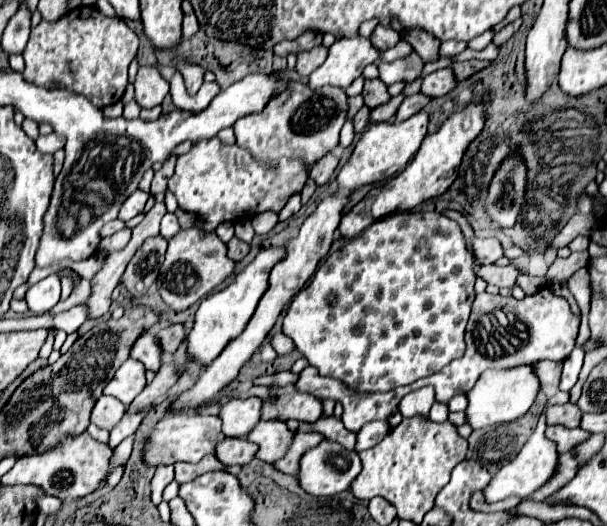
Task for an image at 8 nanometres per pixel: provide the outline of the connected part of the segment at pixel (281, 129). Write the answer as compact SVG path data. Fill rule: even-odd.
M289 80L279 94L271 96L263 112L243 116L233 124L237 146L249 150L261 164L289 158L301 160L307 168L311 168L319 158L339 146L339 132L349 110L347 100L349 96L343 88L323 86L319 90L311 90L307 84Z

